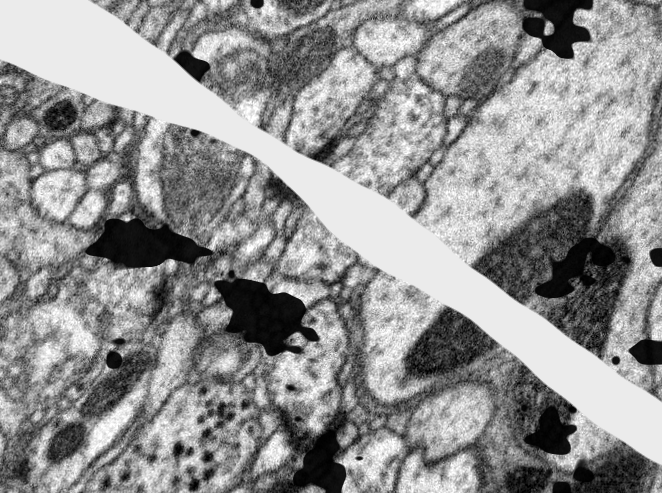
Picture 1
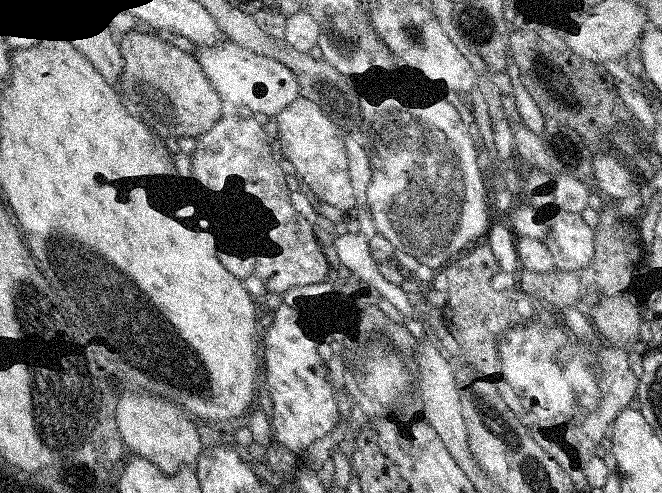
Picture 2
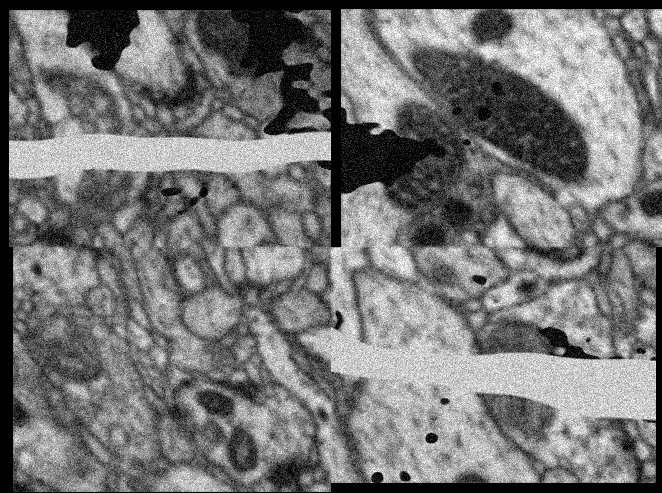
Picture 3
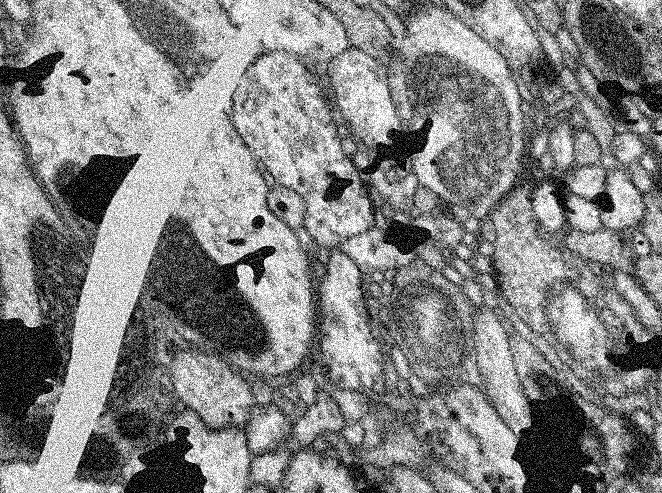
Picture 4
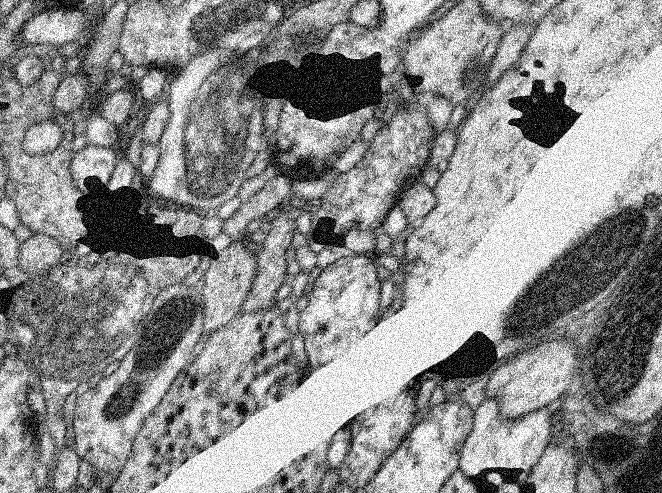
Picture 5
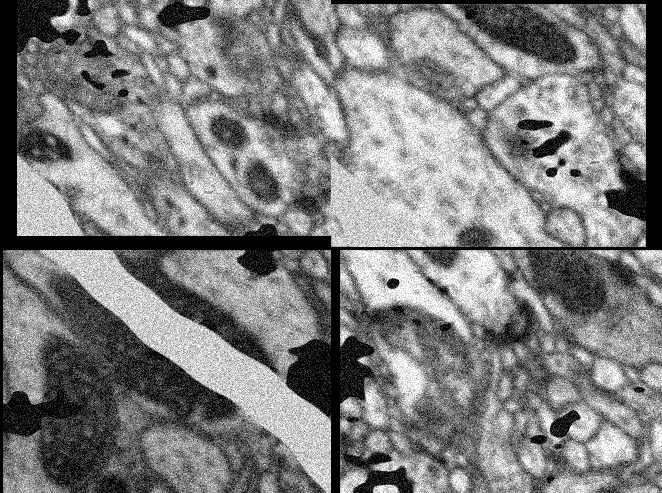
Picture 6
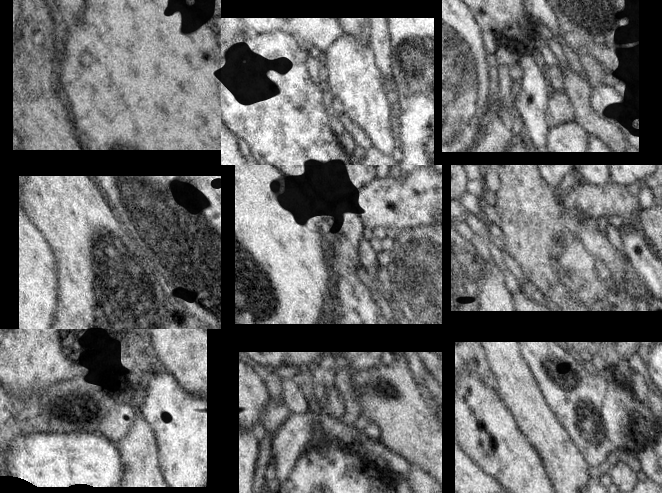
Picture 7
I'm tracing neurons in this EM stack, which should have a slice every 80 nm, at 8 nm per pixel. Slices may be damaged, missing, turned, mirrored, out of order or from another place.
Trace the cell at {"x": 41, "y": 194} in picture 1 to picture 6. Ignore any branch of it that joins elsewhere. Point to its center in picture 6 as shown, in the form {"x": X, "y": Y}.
{"x": 610, "y": 446}

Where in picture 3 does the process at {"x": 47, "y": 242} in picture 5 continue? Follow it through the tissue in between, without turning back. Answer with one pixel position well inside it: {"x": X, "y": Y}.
{"x": 296, "y": 314}

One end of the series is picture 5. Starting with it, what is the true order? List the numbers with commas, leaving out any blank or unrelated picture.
5, 1, 2, 4, 7, 6, 3

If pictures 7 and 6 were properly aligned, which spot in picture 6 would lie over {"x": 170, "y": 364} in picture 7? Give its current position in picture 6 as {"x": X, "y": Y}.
{"x": 157, "y": 466}

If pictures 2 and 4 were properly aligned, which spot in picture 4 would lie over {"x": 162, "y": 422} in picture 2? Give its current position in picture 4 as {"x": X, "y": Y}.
{"x": 209, "y": 370}

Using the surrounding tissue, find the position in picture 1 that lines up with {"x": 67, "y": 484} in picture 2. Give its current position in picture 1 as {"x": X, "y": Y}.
{"x": 528, "y": 490}

